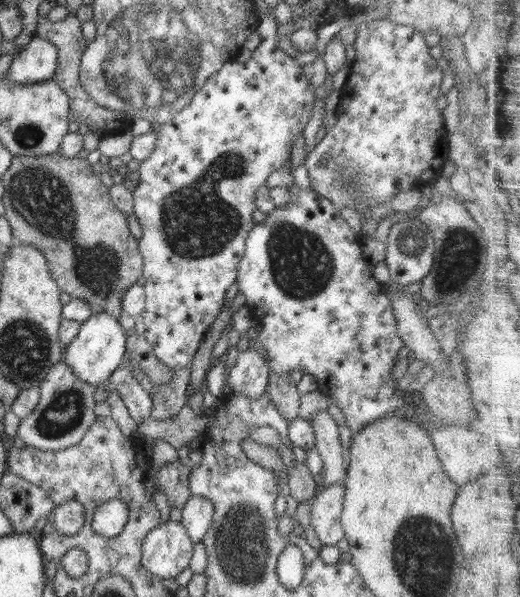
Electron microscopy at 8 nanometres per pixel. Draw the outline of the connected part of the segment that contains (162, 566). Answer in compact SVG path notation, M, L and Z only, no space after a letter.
M160 522L145 536L141 563L157 578L175 578L189 567L194 544L181 522Z

